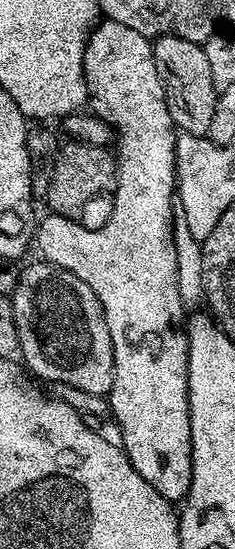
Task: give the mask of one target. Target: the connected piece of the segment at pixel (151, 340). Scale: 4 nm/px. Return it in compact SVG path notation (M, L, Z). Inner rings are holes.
M107 18L101 19L88 36L88 45L84 51L84 81L88 87L90 108L92 104L91 111L112 125L114 155L118 165L114 189L116 201L112 204L112 213L109 214L108 221L101 228L83 228L79 224L81 222L79 219L48 214L45 220L43 217L39 221L38 227L35 229L34 248L37 248L44 255L41 257L47 263L58 266L62 270L70 270L70 274L82 278L82 282L86 282L86 286L90 286L90 290L94 290L98 302L104 307L106 326L110 330L110 342L114 350L114 374L116 375L112 389L107 394L107 399L111 408L111 415L114 419L116 418L116 424L120 427L121 434L124 435L122 447L127 452L128 461L134 466L134 470L138 470L138 474L142 474L142 478L147 484L154 486L154 490L158 490L158 494L162 494L162 498L180 502L187 497L192 481L192 435L190 434L190 414L188 413L188 334L182 327L186 309L183 301L179 298L179 290L176 285L176 254L172 242L172 203L174 193L177 191L176 138L178 132L170 118L170 110L164 101L164 87L162 86L162 78L158 78L158 66L154 62L152 46L153 41L147 36L138 34L138 30L130 30L130 26L122 26L122 22L114 22Z

